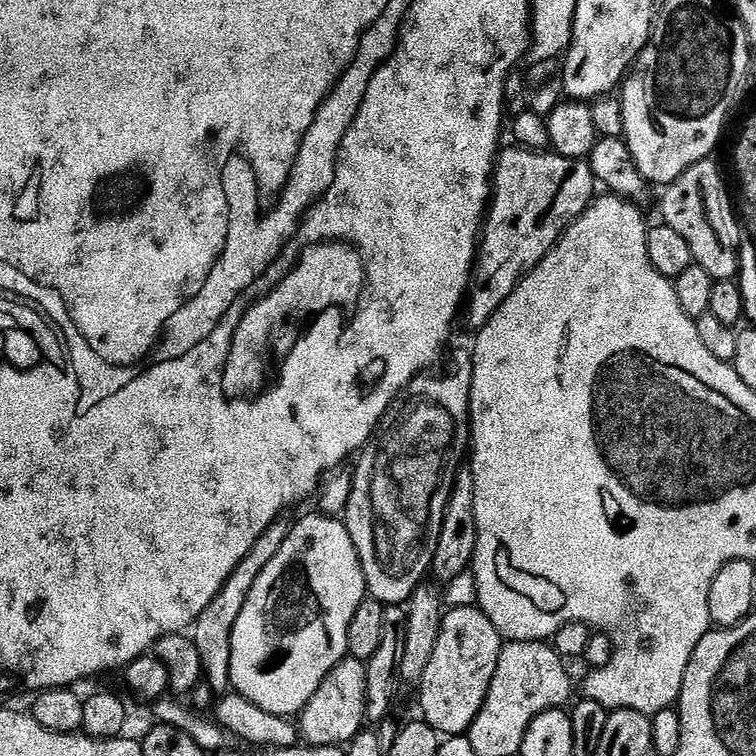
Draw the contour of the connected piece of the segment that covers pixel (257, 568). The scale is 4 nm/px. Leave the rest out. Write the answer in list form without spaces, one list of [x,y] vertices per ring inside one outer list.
[[[284,518],[275,520],[266,530],[266,534],[262,534],[262,538],[258,538],[258,542],[254,542],[250,554],[246,554],[246,558],[242,558],[242,562],[238,562],[234,574],[230,574],[230,578],[224,583],[222,590],[218,590],[214,602],[210,602],[210,606],[206,606],[206,610],[202,610],[202,614],[190,629],[190,637],[194,646],[197,647],[201,659],[203,679],[206,684],[208,680],[209,686],[216,691],[216,694],[224,694],[229,691],[232,683],[230,654],[232,653],[234,622],[238,622],[238,614],[242,614],[242,606],[246,606],[246,598],[250,598],[250,590],[254,590],[254,582],[258,582],[258,574],[262,574],[262,570],[266,570],[266,565],[273,560],[274,554],[278,554],[278,550],[282,550],[282,542],[286,542],[290,527],[289,521],[286,521],[287,519]]]

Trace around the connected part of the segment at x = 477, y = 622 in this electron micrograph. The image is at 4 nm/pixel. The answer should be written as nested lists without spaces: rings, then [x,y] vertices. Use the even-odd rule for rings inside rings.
[[[479,607],[445,611],[440,621],[438,646],[434,646],[430,666],[426,666],[426,674],[418,685],[424,723],[445,737],[465,735],[486,702],[494,670],[498,670],[501,647],[499,630]]]

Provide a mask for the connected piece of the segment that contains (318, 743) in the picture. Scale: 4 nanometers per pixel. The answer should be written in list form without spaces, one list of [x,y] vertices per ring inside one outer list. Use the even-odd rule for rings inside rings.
[[[345,658],[326,674],[322,686],[310,698],[298,720],[298,732],[304,736],[309,745],[314,747],[344,746],[356,737],[365,727],[364,711],[366,710],[366,670],[363,660]],[[301,719],[301,720],[300,720]]]

